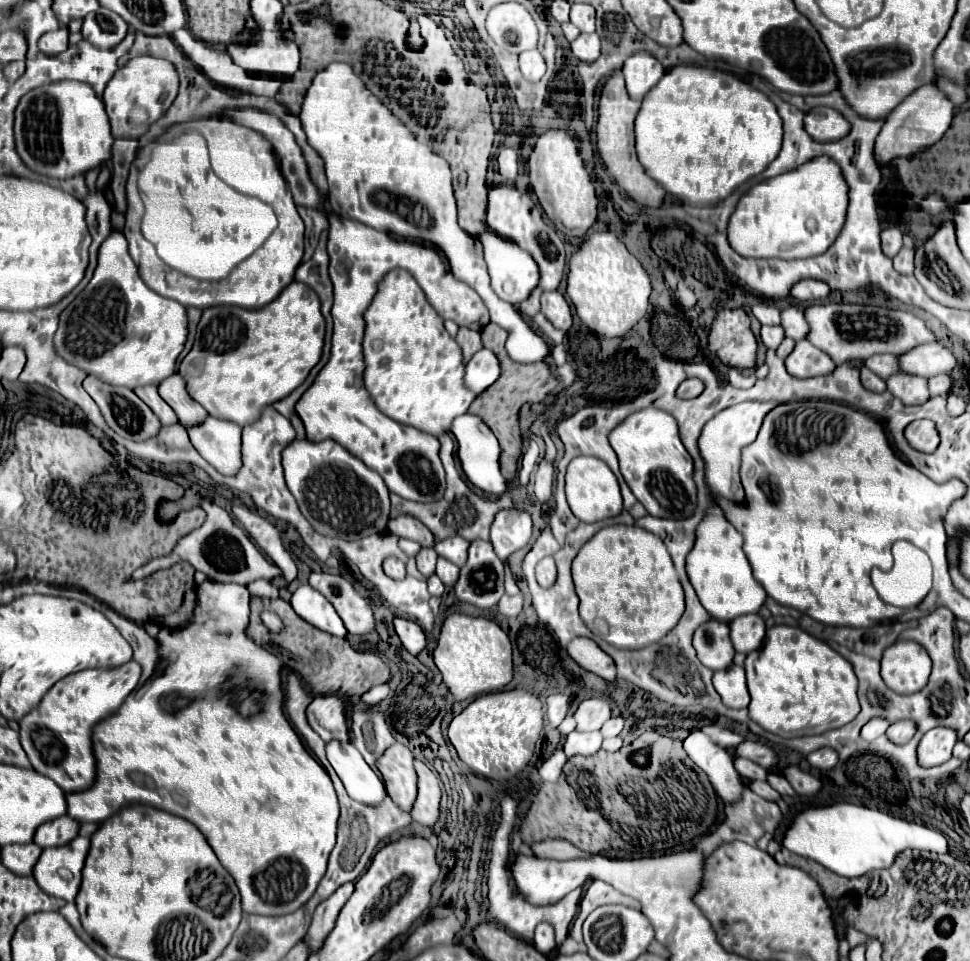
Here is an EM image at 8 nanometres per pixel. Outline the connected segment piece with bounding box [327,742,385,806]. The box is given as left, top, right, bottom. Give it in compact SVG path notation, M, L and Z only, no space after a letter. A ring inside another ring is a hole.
M329 742L327 760L355 802L365 806L379 806L383 802L385 786L355 746L349 742Z

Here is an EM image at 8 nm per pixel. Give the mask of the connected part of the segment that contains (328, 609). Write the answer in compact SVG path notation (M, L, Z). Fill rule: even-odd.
M309 584L299 586L295 590L295 594L291 598L291 606L305 622L317 626L319 630L329 632L333 636L345 636L347 634L335 608L317 590L313 590Z

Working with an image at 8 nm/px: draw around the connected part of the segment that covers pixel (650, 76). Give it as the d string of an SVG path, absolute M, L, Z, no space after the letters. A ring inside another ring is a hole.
M647 52L633 54L631 58L627 58L623 66L623 76L627 82L629 96L639 102L663 78L663 74L665 74L665 68L657 62L657 58L653 58Z

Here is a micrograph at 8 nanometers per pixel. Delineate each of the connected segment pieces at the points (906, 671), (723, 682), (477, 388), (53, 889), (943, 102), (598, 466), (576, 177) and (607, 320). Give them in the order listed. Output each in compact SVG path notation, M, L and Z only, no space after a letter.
M897 640L883 652L881 678L897 694L915 694L925 688L931 674L931 658L913 640Z
M731 666L713 674L713 686L719 692L727 708L747 708L749 690L745 684L745 670L741 666Z
M481 348L469 362L467 362L467 370L465 370L465 386L475 392L481 394L485 388L489 388L495 380L499 378L499 360L497 356L487 350Z
M77 836L75 842L61 846L59 850L43 850L33 876L43 892L75 902L81 884L81 870L89 852L89 838Z
M935 83L921 86L919 90L905 98L887 118L877 136L877 144L875 144L877 162L881 166L887 166L895 158L911 160L919 152L929 150L935 142L941 140L941 136L949 128L953 116L954 107L952 107L951 101L945 98L943 92L939 92Z
M577 456L575 460L569 462L565 476L565 492L573 514L581 522L599 522L617 516L623 510L623 498L615 474L609 470L609 466L603 460L597 460L593 456Z
M547 130L539 136L529 156L529 176L539 202L545 208L544 214L553 226L567 238L585 236L597 220L597 196L575 138L565 130Z
M595 232L569 260L567 294L589 330L607 338L621 338L647 314L651 282L641 262L613 232Z

